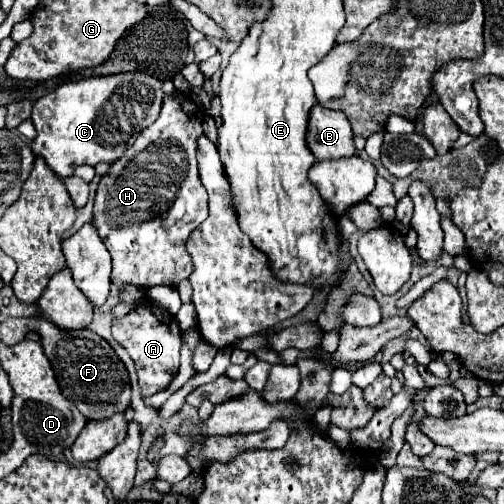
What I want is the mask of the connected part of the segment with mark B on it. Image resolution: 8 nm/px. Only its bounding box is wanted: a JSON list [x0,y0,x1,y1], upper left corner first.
[307,104,357,162]

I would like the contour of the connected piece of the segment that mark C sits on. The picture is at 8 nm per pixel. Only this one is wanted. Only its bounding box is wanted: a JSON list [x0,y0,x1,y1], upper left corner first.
[31,72,163,180]

